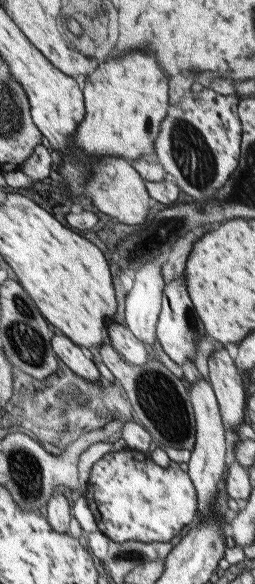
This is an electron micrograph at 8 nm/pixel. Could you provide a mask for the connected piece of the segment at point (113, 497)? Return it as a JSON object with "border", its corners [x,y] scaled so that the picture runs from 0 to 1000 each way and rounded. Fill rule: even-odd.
{"border":[[[494,767],[463,774],[431,774],[408,779],[369,798],[361,800],[349,822],[341,825],[333,854],[341,856],[353,873],[369,880],[392,877],[392,887],[400,887],[400,908],[408,908],[408,918],[420,918],[427,925],[447,928],[494,928],[494,926],[541,926],[541,928],[667,928],[675,921],[690,921],[722,901],[753,897],[761,884],[769,884],[769,830],[741,817],[741,812],[722,808],[706,800],[706,793],[671,789],[671,796],[651,800],[620,798],[620,793],[604,793],[584,777],[565,772],[541,772],[533,769]]]}

